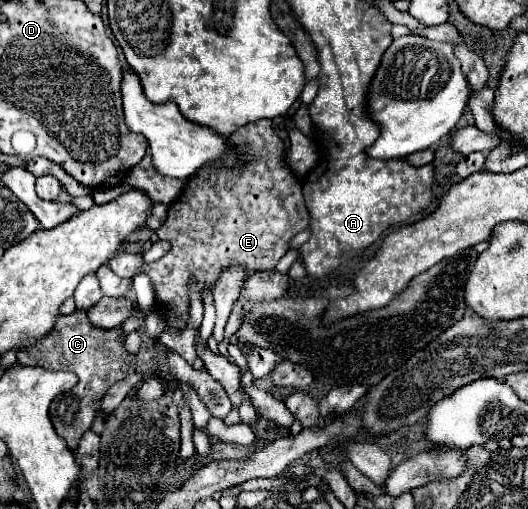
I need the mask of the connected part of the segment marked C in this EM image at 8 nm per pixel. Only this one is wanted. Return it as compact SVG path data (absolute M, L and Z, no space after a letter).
M74 310L68 316L60 316L54 330L38 344L18 352L18 364L42 366L46 370L70 370L78 376L76 386L64 394L58 394L50 406L50 420L56 428L56 434L68 442L72 452L76 452L82 434L92 426L96 418L98 400L112 384L136 370L136 356L126 350L124 338L126 334L122 332L122 326L110 330L96 328L88 320L86 310Z

